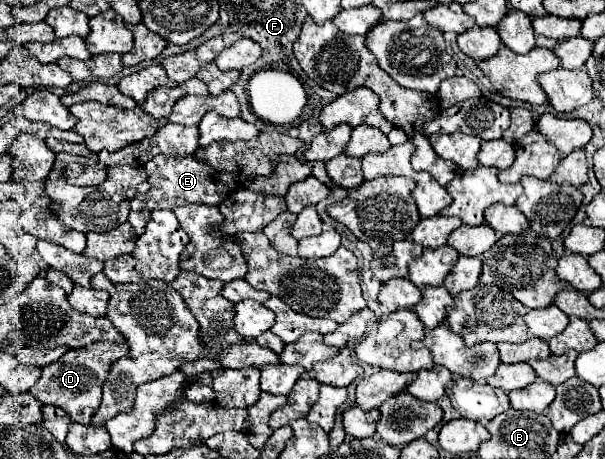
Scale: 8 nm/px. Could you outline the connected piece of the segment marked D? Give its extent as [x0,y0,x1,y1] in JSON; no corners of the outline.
[31,341,129,425]

